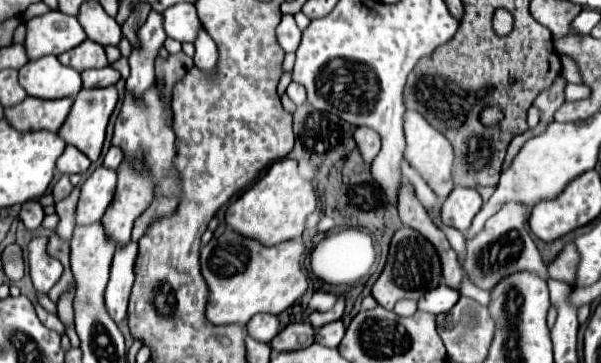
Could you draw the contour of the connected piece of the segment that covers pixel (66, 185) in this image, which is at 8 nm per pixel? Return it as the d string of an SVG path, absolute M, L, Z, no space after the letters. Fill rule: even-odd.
M61 176L59 182L53 186L53 196L55 196L55 202L63 200L65 196L69 196L69 192L73 190L73 184L69 182L69 176Z

